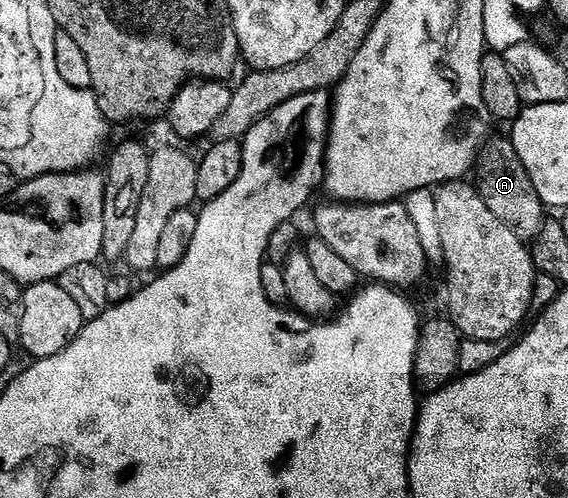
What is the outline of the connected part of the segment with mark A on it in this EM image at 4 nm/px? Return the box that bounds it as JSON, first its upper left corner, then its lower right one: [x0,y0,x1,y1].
[473,137,545,240]

